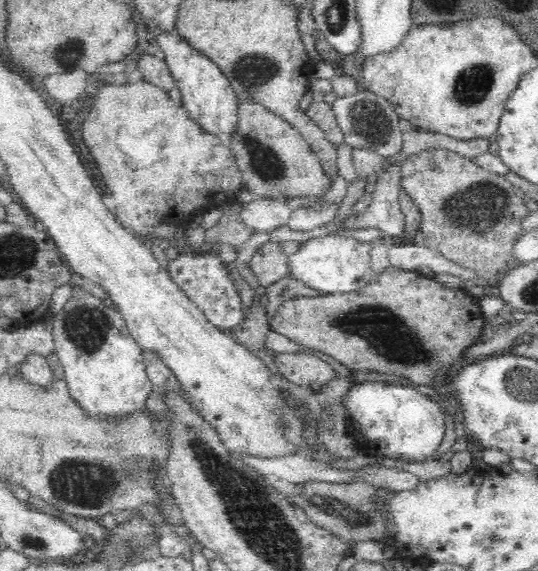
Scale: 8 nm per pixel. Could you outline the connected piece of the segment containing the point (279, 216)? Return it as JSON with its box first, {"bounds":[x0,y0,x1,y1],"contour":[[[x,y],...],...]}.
{"bounds":[240,197,309,232],"contour":[[[255,197],[248,204],[240,206],[240,220],[257,232],[272,232],[278,226],[285,226],[294,210],[309,204],[305,197],[295,197],[292,204]]]}

